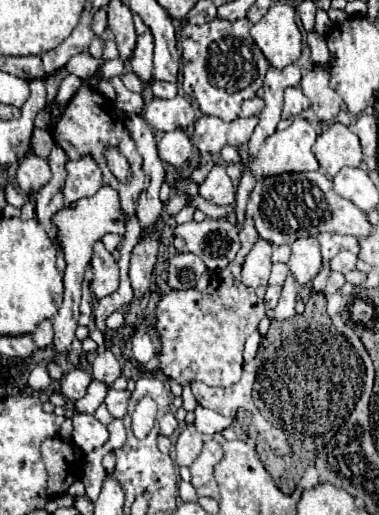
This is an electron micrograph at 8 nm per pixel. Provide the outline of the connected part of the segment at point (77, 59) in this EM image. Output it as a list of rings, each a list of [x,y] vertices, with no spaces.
[[[82,52],[80,56],[74,56],[72,60],[68,60],[66,70],[68,70],[70,74],[78,76],[78,78],[90,80],[90,78],[96,76],[96,72],[98,72],[98,68],[100,68],[102,64],[104,64],[102,58],[94,58],[94,56],[90,56],[88,52]]]

